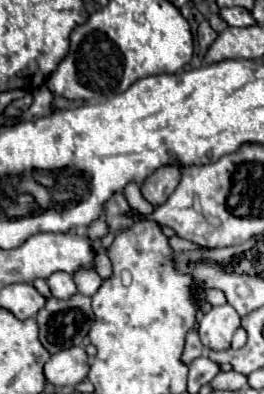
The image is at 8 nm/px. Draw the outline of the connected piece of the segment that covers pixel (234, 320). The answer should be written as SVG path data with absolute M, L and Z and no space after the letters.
M226 303L220 307L212 307L212 311L204 315L198 333L204 347L214 351L224 351L230 349L232 335L238 327L240 327L240 317L236 309L232 309L232 305Z

